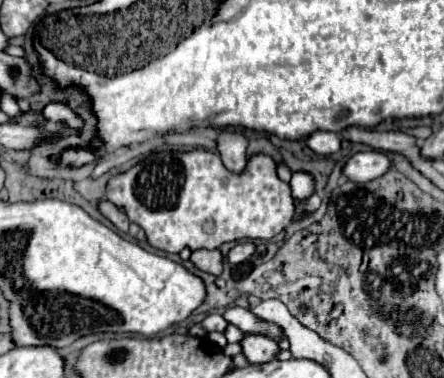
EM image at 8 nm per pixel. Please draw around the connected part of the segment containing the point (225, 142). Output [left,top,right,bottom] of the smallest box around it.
[219,131,247,173]

